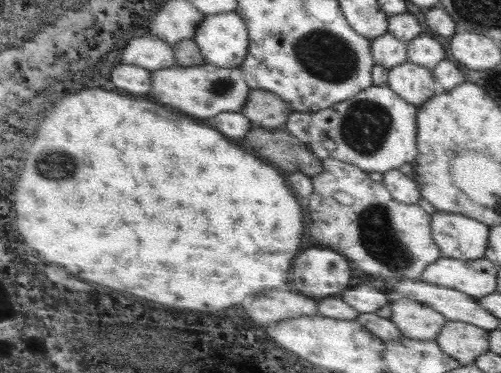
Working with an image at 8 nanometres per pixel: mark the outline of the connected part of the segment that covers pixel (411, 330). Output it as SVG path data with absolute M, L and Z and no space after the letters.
M394 298L390 302L390 322L398 328L402 338L434 342L446 318L432 308L426 308L408 298Z

